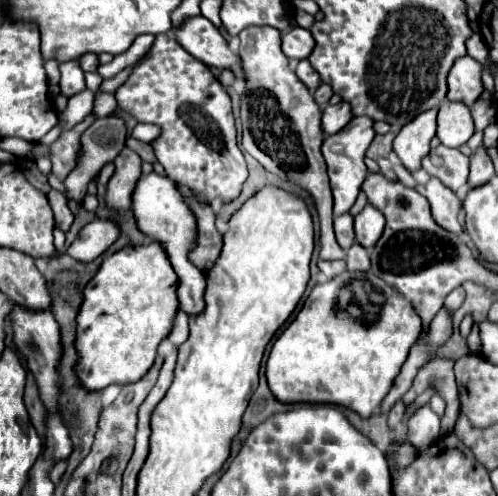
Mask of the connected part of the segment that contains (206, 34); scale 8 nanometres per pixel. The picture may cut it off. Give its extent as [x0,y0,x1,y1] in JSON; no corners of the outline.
[172,15,244,79]

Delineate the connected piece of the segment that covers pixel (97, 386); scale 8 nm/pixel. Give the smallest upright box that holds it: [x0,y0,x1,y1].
[76,241,180,391]

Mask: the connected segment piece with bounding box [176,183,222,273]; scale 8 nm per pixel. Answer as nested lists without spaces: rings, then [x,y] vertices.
[[[176,183],[176,187],[178,187],[180,195],[190,203],[190,209],[196,217],[196,239],[194,239],[196,245],[188,253],[188,259],[202,273],[208,273],[216,265],[220,251],[222,251],[222,235],[218,233],[218,229],[214,225],[216,215],[208,203],[202,203],[202,201],[198,203],[196,195],[190,189],[186,189],[178,183]]]

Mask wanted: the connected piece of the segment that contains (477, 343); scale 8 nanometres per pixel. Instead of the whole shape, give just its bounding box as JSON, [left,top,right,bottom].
[467,323,481,354]

